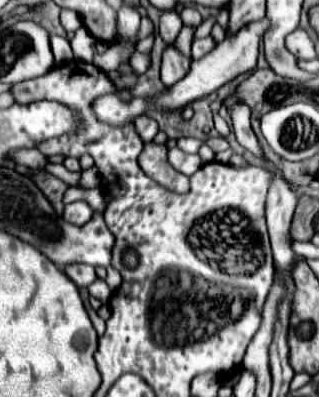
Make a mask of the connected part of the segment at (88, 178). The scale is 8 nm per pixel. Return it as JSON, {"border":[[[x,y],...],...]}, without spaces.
{"border":[[[93,165],[89,169],[85,169],[81,173],[81,187],[85,189],[91,189],[91,187],[97,187],[97,181],[99,181],[99,173],[97,173],[97,167]]]}

